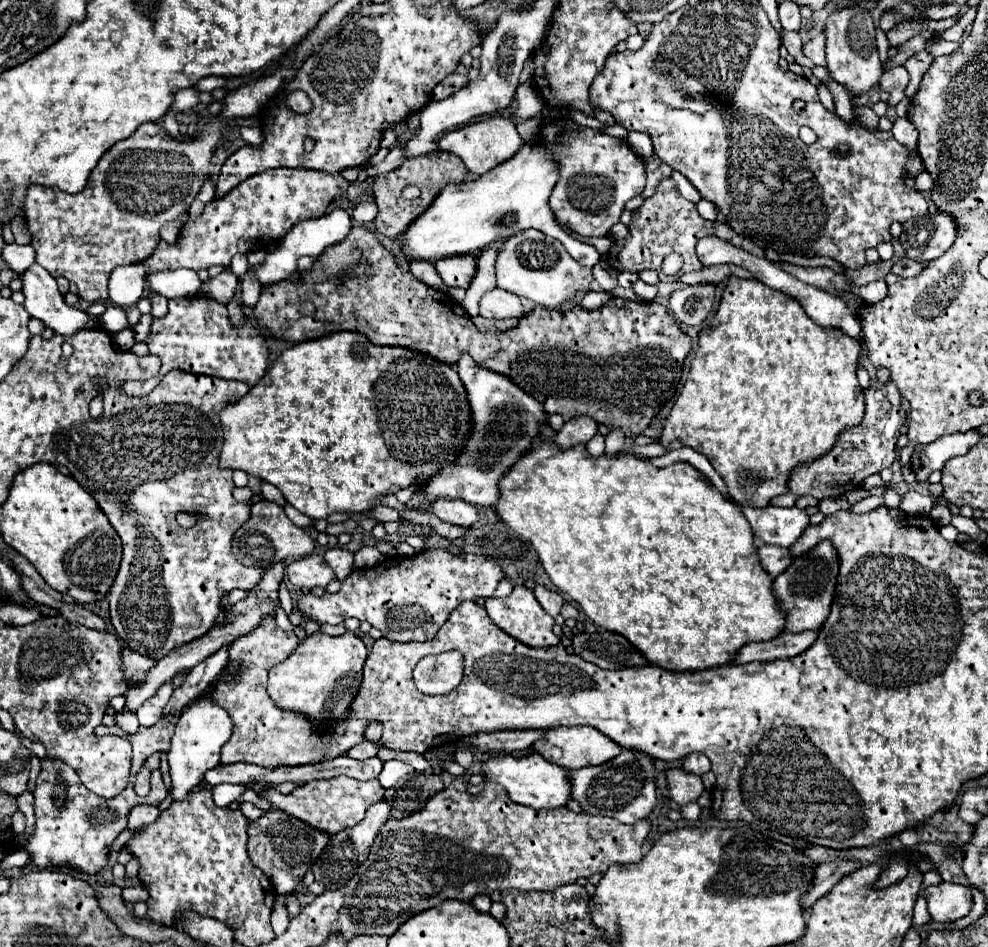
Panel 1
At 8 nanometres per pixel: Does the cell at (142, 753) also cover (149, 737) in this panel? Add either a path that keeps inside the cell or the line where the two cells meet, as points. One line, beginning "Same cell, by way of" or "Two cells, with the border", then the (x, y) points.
Same cell, by way of (142, 744)

